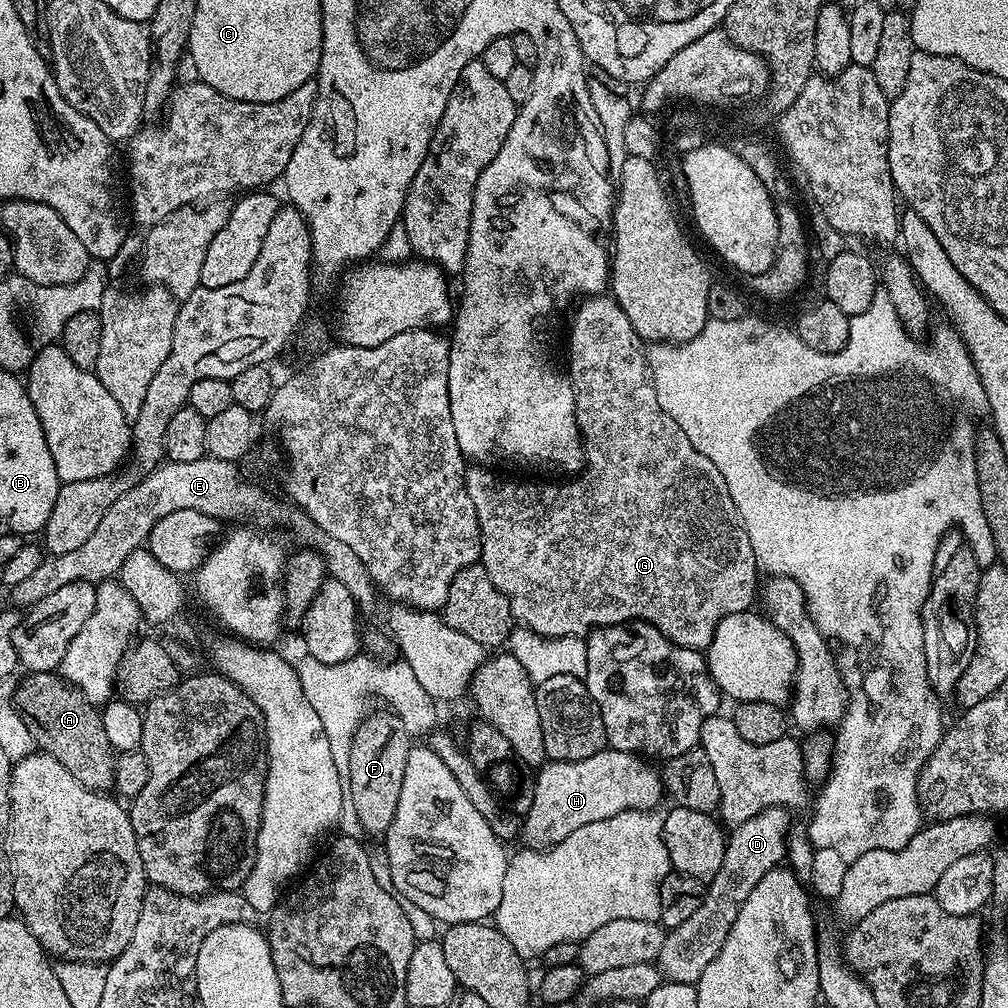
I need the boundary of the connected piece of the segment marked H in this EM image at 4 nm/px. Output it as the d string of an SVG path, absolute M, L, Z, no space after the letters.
M610 747L594 754L594 758L582 758L578 762L554 760L545 763L535 773L536 781L531 785L534 798L530 810L522 818L523 847L547 850L570 838L574 830L582 830L582 826L608 820L614 814L629 810L655 809L665 790L661 773L647 763L651 764L635 752L619 752Z

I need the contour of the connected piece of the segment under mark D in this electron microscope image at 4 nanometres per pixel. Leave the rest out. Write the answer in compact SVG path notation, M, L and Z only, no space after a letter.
M783 806L764 808L757 816L735 825L727 833L722 867L718 870L718 874L714 874L712 880L707 881L702 906L698 906L698 910L694 910L694 915L686 918L682 926L671 929L664 937L664 945L658 957L658 967L665 981L673 984L696 985L702 978L702 970L706 970L706 966L714 962L714 958L722 950L722 942L726 942L726 934L730 934L730 926L734 926L734 918L738 918L738 910L742 910L742 902L750 898L750 890L754 890L754 886L758 886L758 882L767 872L785 859L786 841L790 835L788 816L790 816L789 809Z

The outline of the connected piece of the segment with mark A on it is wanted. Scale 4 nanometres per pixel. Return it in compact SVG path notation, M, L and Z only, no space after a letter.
M28 672L25 677L17 683L12 701L22 722L26 722L26 730L30 730L37 749L58 758L82 786L107 793L113 787L116 761L110 738L106 738L102 726L101 709L56 672Z

